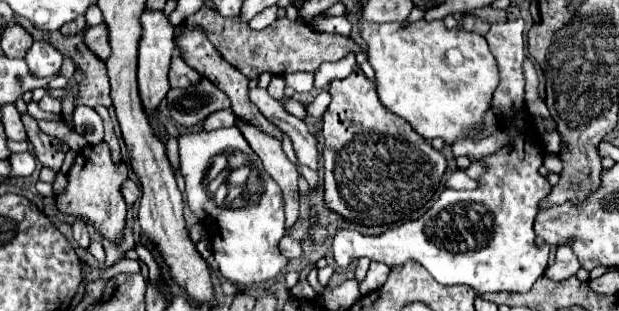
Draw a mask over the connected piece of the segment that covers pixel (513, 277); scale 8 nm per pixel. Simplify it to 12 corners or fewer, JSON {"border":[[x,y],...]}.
{"border":[[523,20],[487,44],[507,146],[475,190],[333,258],[419,262],[439,284],[527,292],[545,272],[533,220],[551,184],[525,110]]}

